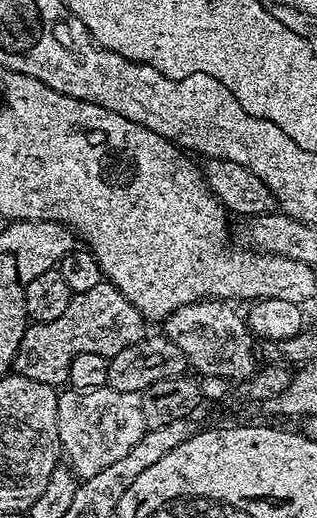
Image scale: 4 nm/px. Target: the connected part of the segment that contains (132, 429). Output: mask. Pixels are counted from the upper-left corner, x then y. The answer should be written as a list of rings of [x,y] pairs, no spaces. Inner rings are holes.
[[[109,387],[84,392],[60,391],[57,426],[66,463],[80,481],[87,480],[100,473],[105,466],[120,461],[133,446],[137,446],[138,440],[148,430],[143,413],[142,395]]]

